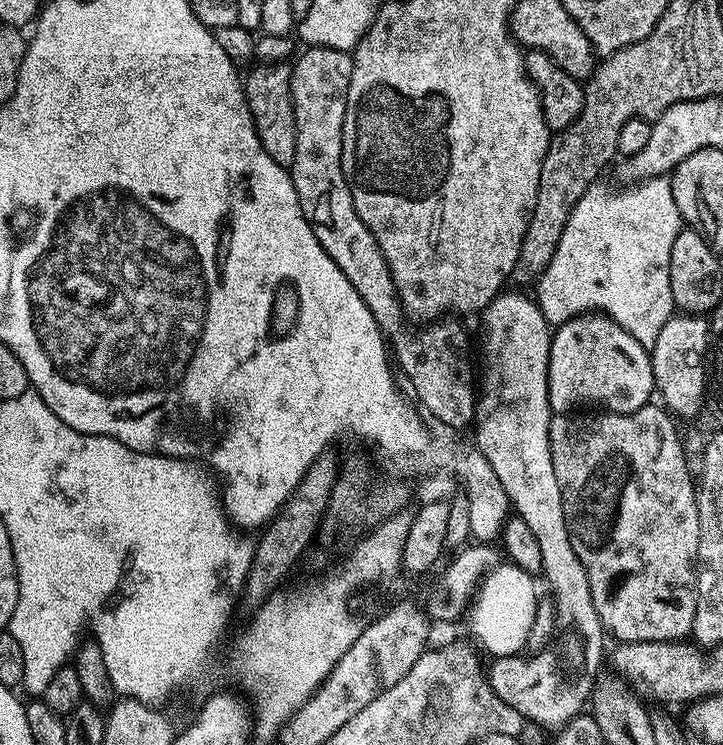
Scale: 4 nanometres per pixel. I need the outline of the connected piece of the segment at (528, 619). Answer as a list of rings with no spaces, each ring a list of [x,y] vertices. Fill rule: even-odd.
[[[511,562],[497,564],[481,580],[479,588],[476,589],[476,595],[472,597],[470,607],[467,609],[466,621],[468,620],[468,628],[472,631],[471,639],[484,652],[488,651],[489,657],[515,657],[527,649],[527,639],[538,601],[536,584],[532,580],[535,580],[533,573],[522,570]]]

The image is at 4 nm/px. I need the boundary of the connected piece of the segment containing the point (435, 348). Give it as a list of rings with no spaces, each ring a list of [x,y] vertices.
[[[311,46],[303,50],[305,52],[301,56],[299,53],[292,64],[298,147],[290,169],[302,214],[308,219],[322,250],[326,250],[334,266],[350,278],[350,286],[358,290],[358,298],[362,298],[370,314],[374,314],[374,322],[378,322],[384,333],[395,363],[396,360],[400,363],[419,407],[448,428],[464,428],[467,424],[469,427],[476,418],[478,384],[475,379],[472,381],[472,352],[468,349],[467,330],[456,318],[425,323],[417,327],[420,328],[417,332],[408,328],[409,321],[400,305],[386,258],[366,222],[358,218],[350,186],[342,174],[342,126],[346,118],[346,94],[350,90],[352,52]]]

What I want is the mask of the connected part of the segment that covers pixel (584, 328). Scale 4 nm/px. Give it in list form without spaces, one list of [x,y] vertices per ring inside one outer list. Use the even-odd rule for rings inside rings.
[[[585,314],[576,316],[572,320],[568,320],[564,324],[559,325],[553,331],[552,345],[550,346],[550,362],[548,363],[548,401],[552,407],[553,413],[556,414],[572,414],[577,410],[603,410],[606,412],[617,412],[618,414],[630,414],[639,408],[645,408],[653,399],[654,374],[652,373],[652,357],[649,349],[642,346],[642,342],[638,342],[638,338],[634,338],[634,334],[630,334],[622,326],[618,326],[618,322],[614,322],[611,316],[603,314]]]

